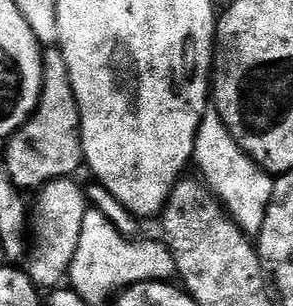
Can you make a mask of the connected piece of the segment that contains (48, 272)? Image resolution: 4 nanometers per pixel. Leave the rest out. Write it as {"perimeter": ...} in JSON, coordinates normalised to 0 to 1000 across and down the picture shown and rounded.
{"perimeter":[[[205,582],[123,624],[126,663],[106,673],[106,788],[78,879],[130,941],[195,941],[225,918],[256,810],[270,810],[270,758],[297,683],[297,634],[259,608],[249,582]]]}

